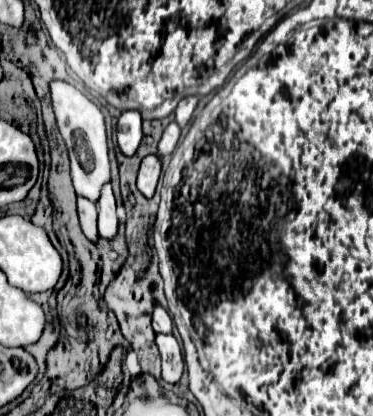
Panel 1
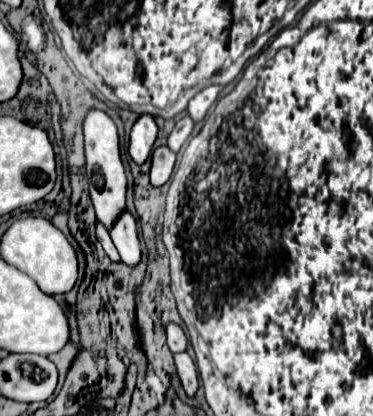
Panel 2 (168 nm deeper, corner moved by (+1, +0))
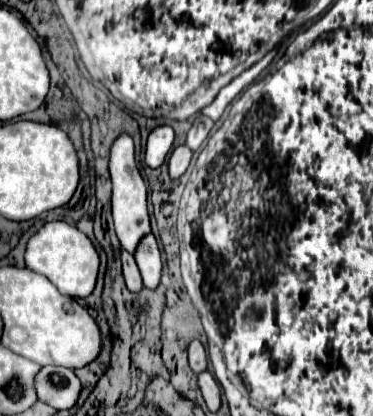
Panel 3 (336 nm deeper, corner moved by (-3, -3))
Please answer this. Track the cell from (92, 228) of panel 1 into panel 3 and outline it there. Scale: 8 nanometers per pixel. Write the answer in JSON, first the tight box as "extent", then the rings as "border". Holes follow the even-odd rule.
{"extent":[121,251,143,293],"border":[[[121,251],[121,261],[123,261],[123,275],[125,275],[127,289],[129,289],[131,293],[141,293],[141,289],[143,289],[143,279],[141,279],[141,273],[139,273],[139,269],[137,269],[135,257],[129,255],[127,251]]]}

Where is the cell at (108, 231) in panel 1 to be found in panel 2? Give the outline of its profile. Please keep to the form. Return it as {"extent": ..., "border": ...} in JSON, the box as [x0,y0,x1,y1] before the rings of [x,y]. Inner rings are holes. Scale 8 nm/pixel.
{"extent":[109,212,141,266],"border":[[[121,212],[113,226],[109,228],[109,236],[121,256],[121,260],[129,266],[135,266],[141,260],[141,248],[137,238],[137,224],[131,212]]]}

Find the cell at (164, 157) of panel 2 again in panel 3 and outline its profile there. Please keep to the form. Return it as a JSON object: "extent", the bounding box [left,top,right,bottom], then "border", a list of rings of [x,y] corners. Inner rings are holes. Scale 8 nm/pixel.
{"extent":[169,145,193,179],"border":[[[179,145],[171,153],[171,157],[169,157],[169,175],[171,175],[171,179],[179,179],[187,171],[187,167],[191,163],[191,157],[193,157],[193,151],[187,145]]]}

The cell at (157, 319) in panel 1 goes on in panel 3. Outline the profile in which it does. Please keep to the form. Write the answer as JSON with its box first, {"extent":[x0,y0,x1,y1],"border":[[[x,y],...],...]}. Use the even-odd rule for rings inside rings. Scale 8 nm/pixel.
{"extent":[189,341,207,373],"border":[[[193,341],[189,345],[189,365],[191,365],[191,369],[195,373],[207,371],[207,351],[201,345],[201,341]]]}

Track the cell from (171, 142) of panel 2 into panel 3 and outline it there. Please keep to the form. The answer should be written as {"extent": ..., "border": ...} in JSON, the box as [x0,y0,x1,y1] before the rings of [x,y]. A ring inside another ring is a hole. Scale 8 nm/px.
{"extent":[185,115,215,151],"border":[[[199,115],[195,119],[195,123],[193,123],[193,127],[187,133],[187,141],[185,141],[187,147],[193,149],[193,151],[197,151],[203,145],[203,141],[209,137],[209,133],[211,133],[213,127],[215,127],[215,121],[213,119],[209,119],[205,115]]]}

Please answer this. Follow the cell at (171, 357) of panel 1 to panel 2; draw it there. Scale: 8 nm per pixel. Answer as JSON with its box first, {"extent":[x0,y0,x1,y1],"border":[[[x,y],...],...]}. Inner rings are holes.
{"extent":[173,352,199,396],"border":[[[187,352],[173,354],[173,360],[175,360],[177,376],[179,376],[179,380],[181,380],[183,390],[185,390],[189,396],[193,396],[193,394],[195,394],[195,390],[197,390],[197,384],[199,384],[195,362],[189,358],[189,354],[187,354]]]}

